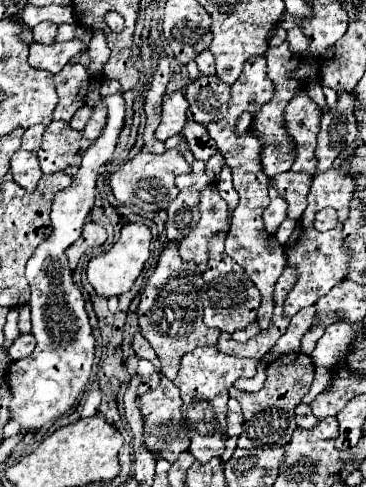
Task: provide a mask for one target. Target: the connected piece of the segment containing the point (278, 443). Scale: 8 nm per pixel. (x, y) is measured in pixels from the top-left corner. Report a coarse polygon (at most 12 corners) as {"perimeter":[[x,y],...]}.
{"perimeter":[[310,355],[272,363],[258,393],[234,387],[240,449],[282,447],[312,385]]}

